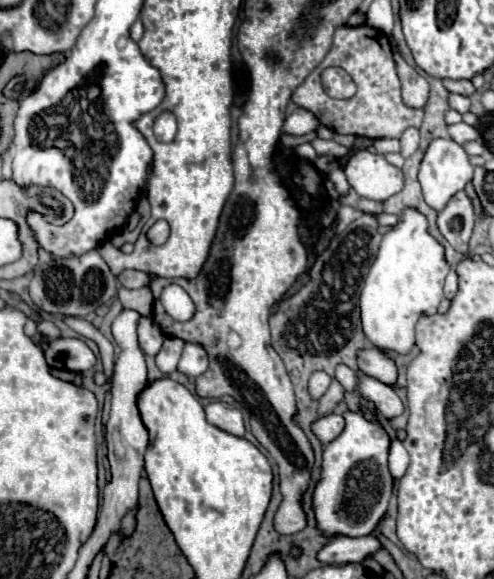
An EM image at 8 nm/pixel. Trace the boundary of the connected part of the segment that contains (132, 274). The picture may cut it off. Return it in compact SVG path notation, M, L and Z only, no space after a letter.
M124 270L118 280L122 282L122 286L126 288L140 288L140 286L150 286L150 276L146 272L140 270Z

